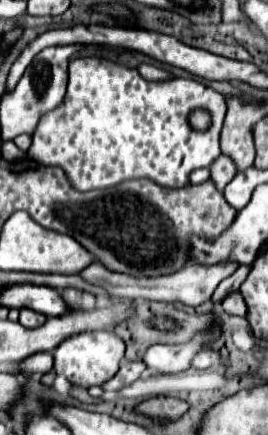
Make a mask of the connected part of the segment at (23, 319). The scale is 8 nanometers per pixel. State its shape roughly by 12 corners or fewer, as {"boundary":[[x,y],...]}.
{"boundary":[[23,308],[19,324],[25,328],[37,328],[45,324],[47,316]]}

